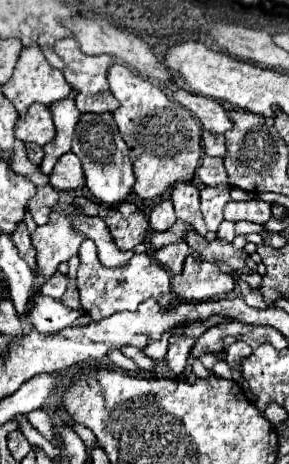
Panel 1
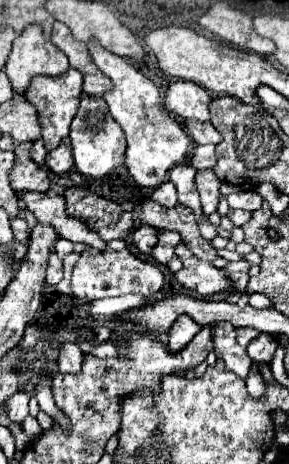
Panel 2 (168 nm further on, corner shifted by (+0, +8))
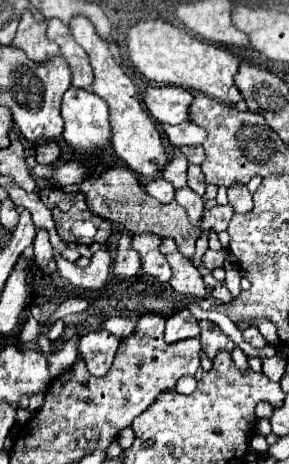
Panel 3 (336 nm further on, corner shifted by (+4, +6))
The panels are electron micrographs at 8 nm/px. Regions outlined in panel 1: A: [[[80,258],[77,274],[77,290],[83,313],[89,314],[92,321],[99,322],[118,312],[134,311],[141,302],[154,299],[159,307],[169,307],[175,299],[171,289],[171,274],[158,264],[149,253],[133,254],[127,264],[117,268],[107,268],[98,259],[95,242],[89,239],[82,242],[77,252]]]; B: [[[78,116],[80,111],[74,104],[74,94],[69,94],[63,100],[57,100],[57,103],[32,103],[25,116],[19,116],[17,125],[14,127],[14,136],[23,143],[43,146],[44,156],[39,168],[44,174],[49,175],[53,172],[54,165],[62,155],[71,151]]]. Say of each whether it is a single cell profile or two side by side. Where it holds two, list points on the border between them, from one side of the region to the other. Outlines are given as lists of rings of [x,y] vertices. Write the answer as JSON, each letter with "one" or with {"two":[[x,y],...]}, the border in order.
{"A":"one","B":{"two":[[48,104],[54,126],[54,134],[53,138],[43,146]]}}

